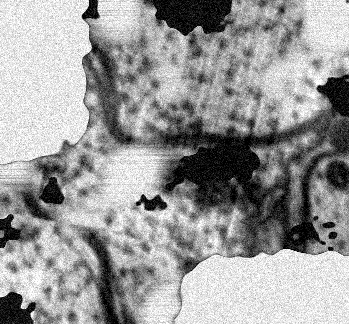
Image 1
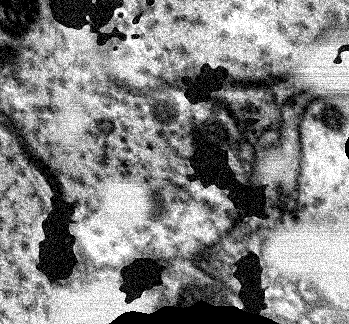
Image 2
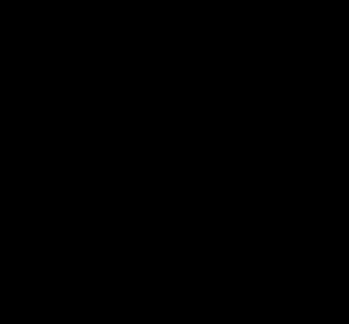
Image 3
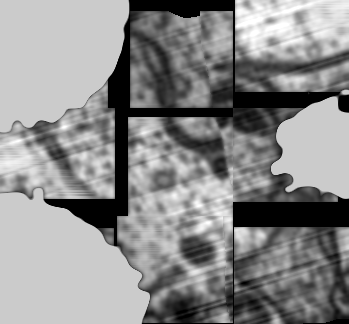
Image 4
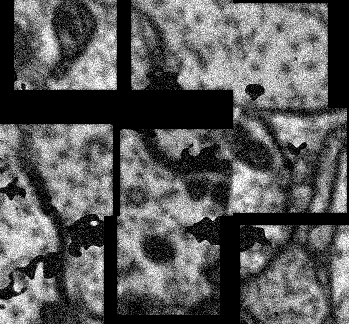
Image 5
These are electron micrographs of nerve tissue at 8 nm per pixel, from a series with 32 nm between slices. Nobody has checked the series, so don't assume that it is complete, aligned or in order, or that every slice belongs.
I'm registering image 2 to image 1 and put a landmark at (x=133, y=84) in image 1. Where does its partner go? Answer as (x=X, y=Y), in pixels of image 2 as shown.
(x=126, y=27)

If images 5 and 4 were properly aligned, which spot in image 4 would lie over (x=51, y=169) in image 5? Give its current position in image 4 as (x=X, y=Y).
(x=70, y=140)

